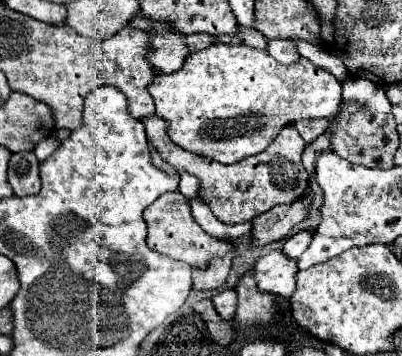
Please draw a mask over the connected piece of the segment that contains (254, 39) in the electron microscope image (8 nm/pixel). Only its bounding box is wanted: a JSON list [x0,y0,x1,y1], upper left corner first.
[239,28,269,50]

